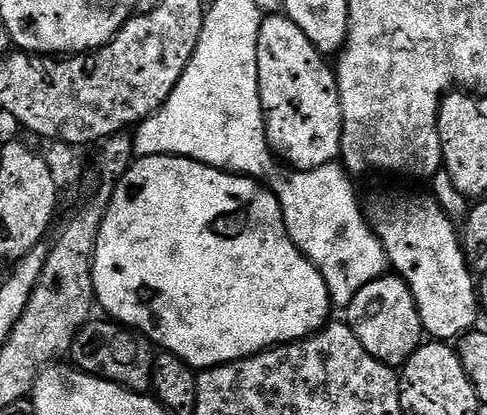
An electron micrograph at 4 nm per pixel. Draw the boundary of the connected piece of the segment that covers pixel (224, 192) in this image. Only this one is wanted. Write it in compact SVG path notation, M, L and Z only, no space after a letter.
M155 155L150 158L138 157L129 171L113 186L113 195L105 213L103 224L99 228L99 240L93 257L93 292L98 307L106 310L108 317L120 322L131 330L145 335L154 347L179 356L188 366L198 371L208 370L211 366L222 366L228 362L237 362L241 358L250 358L262 350L271 350L274 346L283 346L290 342L299 342L317 333L330 321L331 303L329 289L323 276L302 254L300 248L291 240L285 227L285 217L281 205L269 187L251 178L239 174L229 174L226 170L216 170L202 162L190 158L178 158L175 155Z

